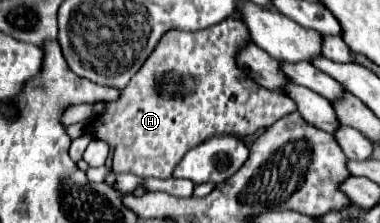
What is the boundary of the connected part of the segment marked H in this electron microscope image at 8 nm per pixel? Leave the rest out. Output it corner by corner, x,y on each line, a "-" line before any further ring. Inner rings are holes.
227,18
215,26
197,32
167,30
145,64
135,72
123,88
119,100
109,102
105,114
95,118
91,132
95,138
105,140
113,148
113,172
135,174
139,178
171,178
181,158
201,142
221,136
249,136
259,128
269,128
279,118
297,110
297,104
285,94
265,90
253,82
237,64
237,54
251,42
249,30
243,20

